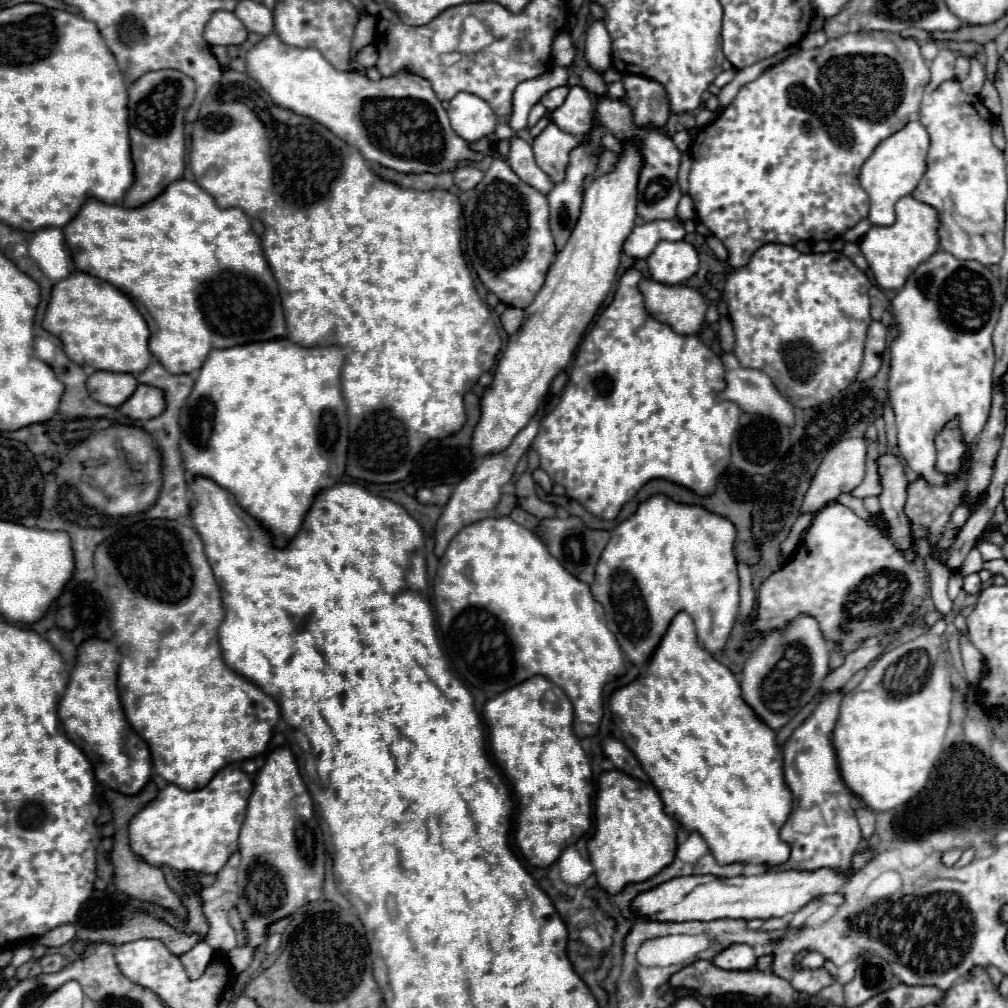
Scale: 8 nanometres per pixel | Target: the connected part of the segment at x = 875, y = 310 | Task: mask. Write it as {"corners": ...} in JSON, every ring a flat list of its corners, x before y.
{"corners":[[871,287,869,289,869,297,871,297,871,317,873,319,881,319,883,311,889,307,889,301,885,297,885,293,879,287]]}

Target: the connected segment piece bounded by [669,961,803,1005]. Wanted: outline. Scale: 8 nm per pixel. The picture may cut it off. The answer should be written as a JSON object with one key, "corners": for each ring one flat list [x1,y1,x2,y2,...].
{"corners":[[695,961,693,965,687,965,679,973,675,973,669,983,671,987,693,989,705,997,723,995,723,993,745,993,759,999,769,999,771,1005,791,1005,795,999,803,995,797,989,793,989,787,979,775,975,773,971,765,971,765,973,763,971,723,971,717,965,713,965,713,961]]}

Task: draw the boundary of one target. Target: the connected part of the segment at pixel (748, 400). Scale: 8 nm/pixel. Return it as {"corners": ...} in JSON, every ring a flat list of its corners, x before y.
{"corners":[[733,353,721,355,721,361,725,365,725,381,727,381,727,389,723,391,723,399,737,403,745,413,767,415,769,419,775,419,777,423,781,423,785,427,795,425,793,405,775,389,775,385,771,383,771,379,763,371,751,371,751,369,741,367,741,363,735,359]]}

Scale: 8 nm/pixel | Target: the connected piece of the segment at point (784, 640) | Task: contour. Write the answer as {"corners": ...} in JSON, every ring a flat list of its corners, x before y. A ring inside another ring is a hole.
{"corners":[[797,615,785,629,771,629,763,635,743,665,743,699,771,727,781,729,819,691,829,673,829,643,813,615]]}

